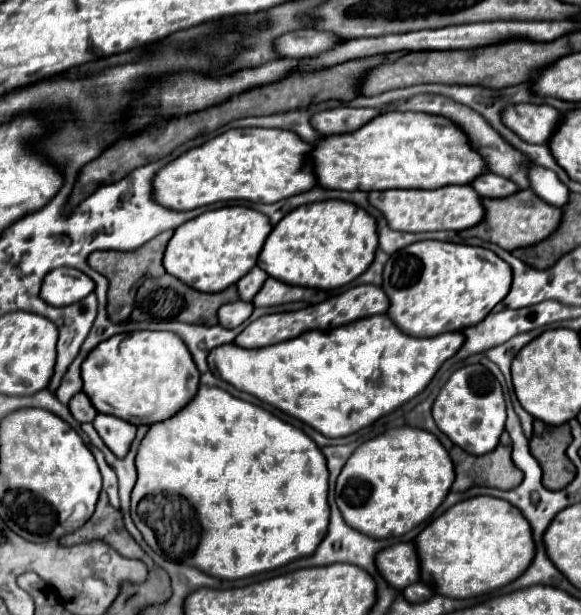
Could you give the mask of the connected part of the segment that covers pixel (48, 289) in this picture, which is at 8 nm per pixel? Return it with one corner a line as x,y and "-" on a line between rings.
59,267
45,275
41,285
41,297
49,305
63,307
81,301
95,289
95,283
73,267

